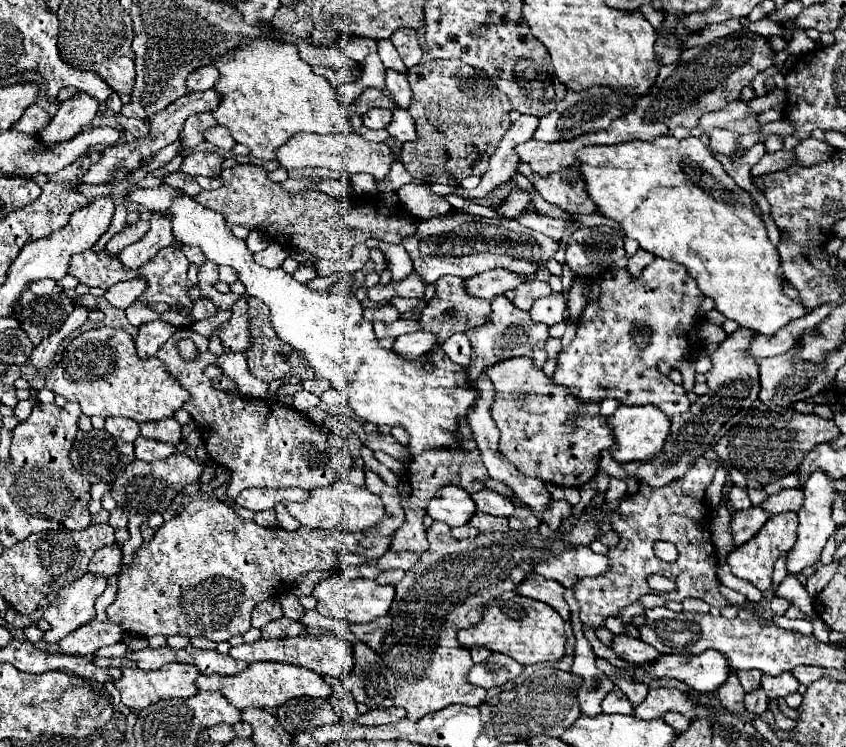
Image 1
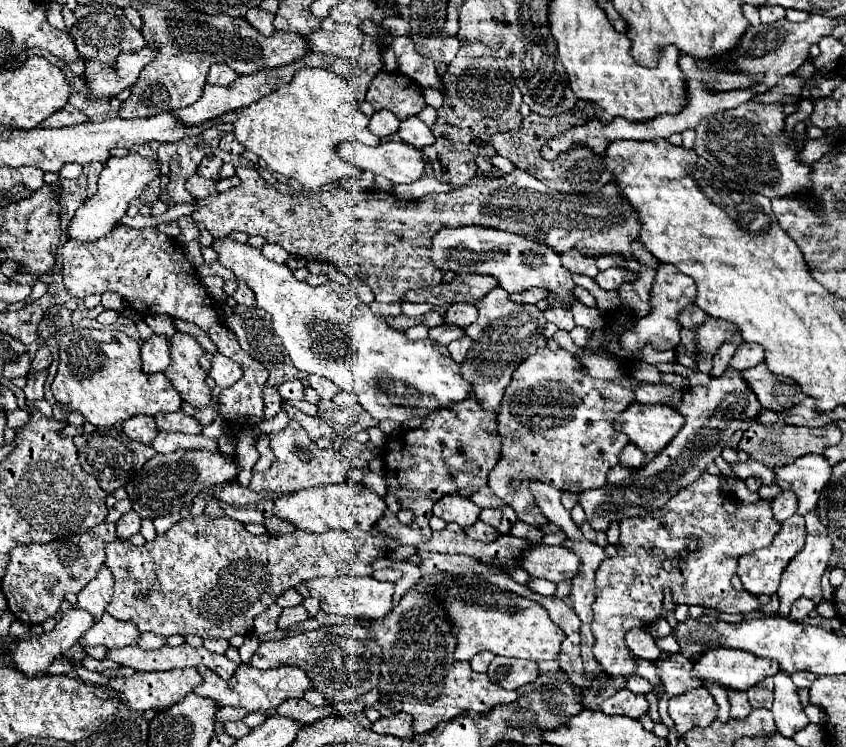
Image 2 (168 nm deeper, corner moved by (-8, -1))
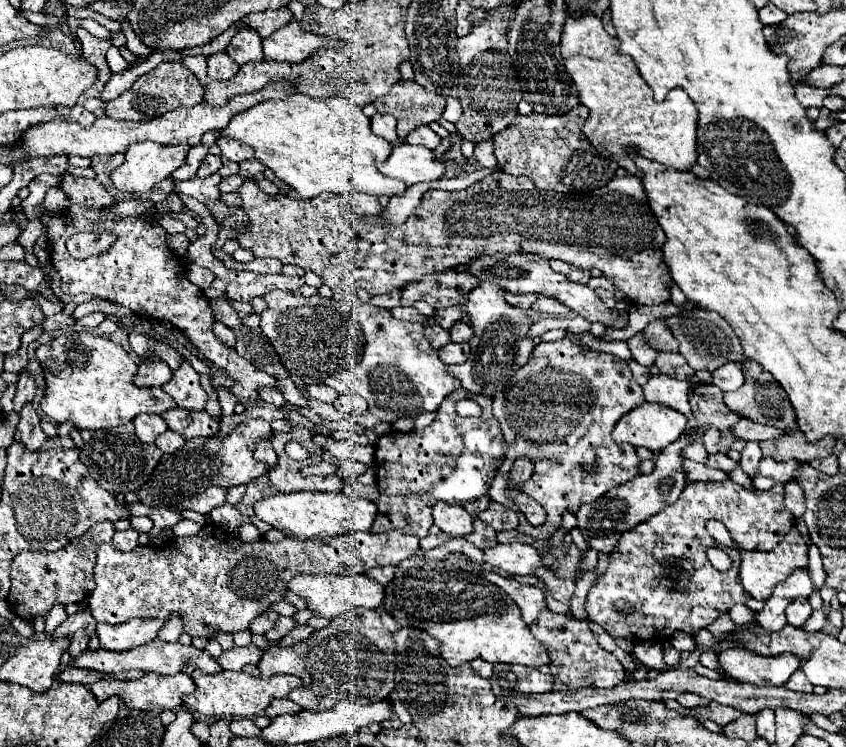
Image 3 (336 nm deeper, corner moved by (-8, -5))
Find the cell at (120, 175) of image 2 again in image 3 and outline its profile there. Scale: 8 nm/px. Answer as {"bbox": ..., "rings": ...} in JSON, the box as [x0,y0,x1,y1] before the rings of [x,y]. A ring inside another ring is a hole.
{"bbox":[110,142,190,196],"rings":[[[154,142],[132,144],[124,152],[124,164],[120,164],[110,174],[112,186],[116,190],[120,190],[122,194],[132,194],[132,196],[148,192],[148,190],[152,190],[154,184],[158,184],[160,180],[168,178],[178,166],[182,166],[186,162],[188,150],[190,150],[190,146],[156,146]]]}

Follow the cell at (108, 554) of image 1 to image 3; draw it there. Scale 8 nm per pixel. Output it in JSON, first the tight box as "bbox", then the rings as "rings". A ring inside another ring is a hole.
{"bbox":[52,608,96,658],"rings":[[[86,608],[86,610],[80,610],[76,612],[74,616],[68,616],[60,626],[58,630],[54,630],[52,636],[72,636],[72,642],[70,642],[70,656],[76,658],[80,656],[86,648],[88,648],[88,640],[92,634],[96,634],[96,618],[92,616],[92,612]]]}

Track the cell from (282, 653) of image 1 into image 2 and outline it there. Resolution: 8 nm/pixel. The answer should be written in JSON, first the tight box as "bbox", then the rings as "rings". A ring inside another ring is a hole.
{"bbox":[252,620,382,706],"rings":[[[352,620],[350,624],[320,626],[318,630],[292,638],[262,642],[252,656],[252,666],[260,670],[281,665],[302,668],[314,684],[314,688],[304,692],[304,700],[316,706],[332,706],[340,700],[356,700],[358,696],[376,688],[380,680],[382,650],[374,638],[368,638],[368,622],[370,620]]]}

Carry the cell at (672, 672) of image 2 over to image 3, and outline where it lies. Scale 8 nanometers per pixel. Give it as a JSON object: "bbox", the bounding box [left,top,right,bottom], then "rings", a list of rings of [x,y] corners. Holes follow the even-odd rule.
{"bbox":[676,692,708,708],"rings":[[[690,692],[680,694],[676,700],[678,700],[682,706],[686,706],[686,708],[692,708],[692,706],[704,706],[704,704],[708,704],[708,700],[706,700],[706,698],[696,696],[696,694],[690,694]]]}

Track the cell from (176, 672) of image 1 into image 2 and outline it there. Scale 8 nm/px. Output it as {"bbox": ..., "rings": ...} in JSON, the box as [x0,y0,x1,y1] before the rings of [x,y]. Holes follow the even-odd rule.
{"bbox":[110,668,202,710],"rings":[[[182,668],[182,670],[170,670],[170,672],[134,672],[128,678],[110,678],[110,688],[116,692],[126,694],[128,708],[130,710],[166,710],[172,704],[178,704],[184,700],[186,694],[190,694],[198,684],[202,682],[202,676],[196,668]]]}

